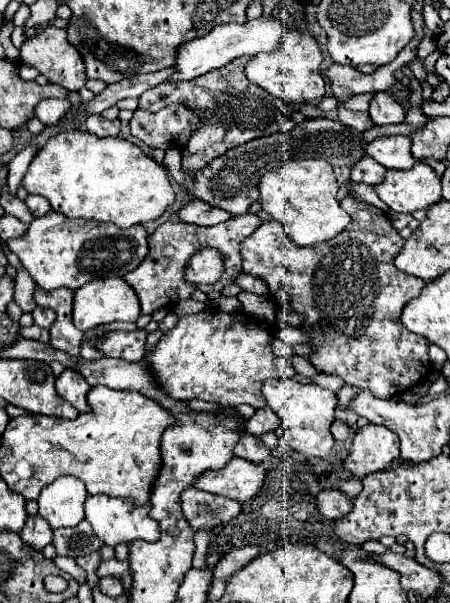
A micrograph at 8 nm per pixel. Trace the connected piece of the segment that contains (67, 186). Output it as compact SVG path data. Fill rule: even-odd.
M64 130L52 136L36 152L20 186L26 188L28 194L40 194L48 198L54 212L60 212L68 218L94 218L98 222L112 222L118 228L150 222L174 202L174 190L170 186L166 168L148 158L136 144L122 138L98 138L82 130Z

